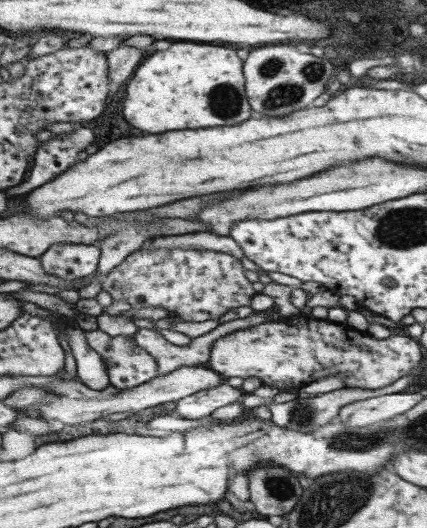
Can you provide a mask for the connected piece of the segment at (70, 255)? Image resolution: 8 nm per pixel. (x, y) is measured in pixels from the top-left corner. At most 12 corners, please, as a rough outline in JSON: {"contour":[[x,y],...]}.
{"contour":[[96,245],[50,247],[39,261],[46,274],[80,280],[95,273]]}

